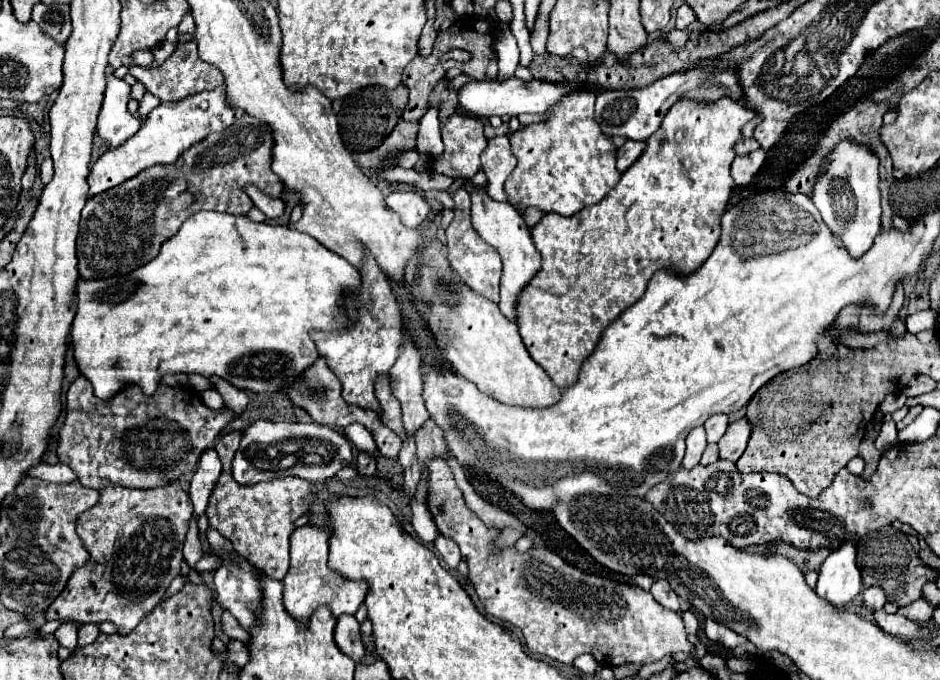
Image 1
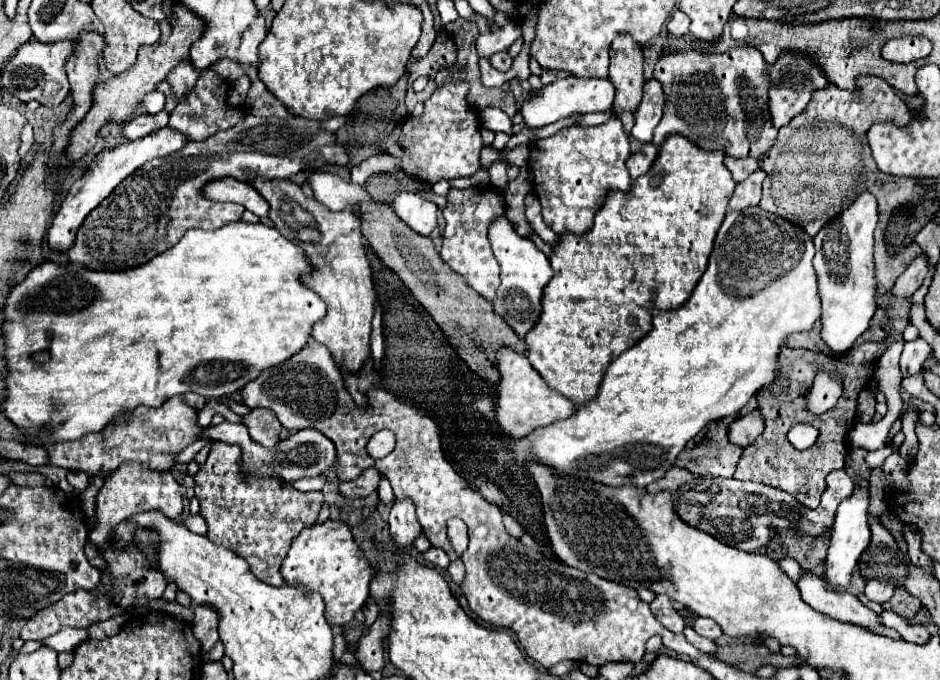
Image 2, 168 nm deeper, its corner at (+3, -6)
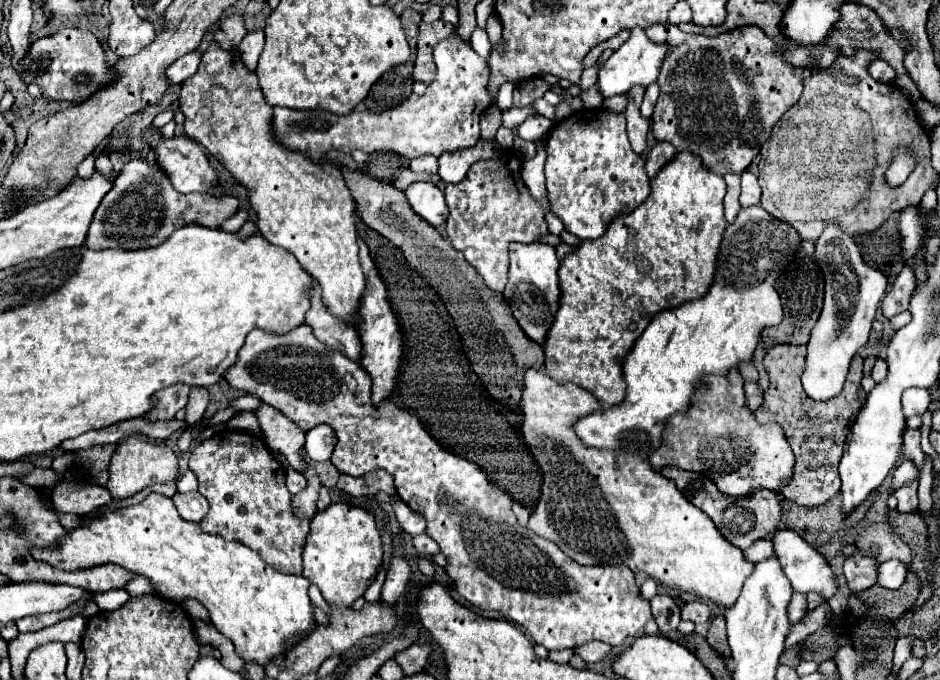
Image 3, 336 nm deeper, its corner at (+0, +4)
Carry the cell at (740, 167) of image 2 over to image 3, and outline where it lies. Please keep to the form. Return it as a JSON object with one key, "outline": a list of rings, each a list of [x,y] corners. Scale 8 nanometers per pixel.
{"outline":[[[725,175],[727,195],[725,195],[725,219],[731,223],[739,215],[739,175]]]}

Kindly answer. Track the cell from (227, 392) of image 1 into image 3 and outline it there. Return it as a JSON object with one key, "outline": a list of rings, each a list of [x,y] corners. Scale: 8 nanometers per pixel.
{"outline":[[[309,465],[309,471],[305,473],[307,477],[307,489],[293,495],[291,499],[291,507],[293,507],[293,513],[301,519],[307,519],[311,521],[313,515],[317,513],[317,499],[319,499],[319,487],[321,487],[321,481],[319,477],[315,475],[315,469]]]}

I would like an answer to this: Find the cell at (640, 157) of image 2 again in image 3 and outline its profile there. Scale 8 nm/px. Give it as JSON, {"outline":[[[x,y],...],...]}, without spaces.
{"outline":[[[665,141],[657,143],[647,155],[647,175],[653,179],[661,171],[661,167],[667,165],[675,155],[677,155],[677,151],[673,145],[669,145]]]}

